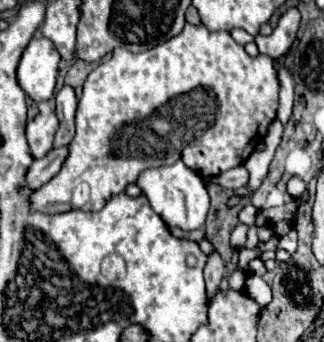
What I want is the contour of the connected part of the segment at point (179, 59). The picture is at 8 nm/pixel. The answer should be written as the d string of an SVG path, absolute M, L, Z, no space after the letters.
M186 24L180 36L174 36L172 40L166 40L164 44L158 44L156 48L144 50L144 52L130 52L126 48L116 48L112 52L112 58L102 62L96 70L90 72L90 76L84 82L82 96L78 100L78 110L76 110L76 136L68 144L68 156L60 168L60 172L44 186L36 188L30 194L30 212L44 212L44 214L60 214L68 210L100 210L114 194L124 192L124 188L132 182L136 182L138 174L148 168L158 168L166 164L174 164L176 160L184 160L188 168L198 172L200 176L218 176L234 166L240 166L246 162L246 158L254 152L256 144L266 136L270 122L276 118L278 110L278 92L280 92L280 82L278 82L278 72L274 66L274 60L266 54L258 56L248 56L246 50L234 42L230 32L212 32L206 26L192 26Z

